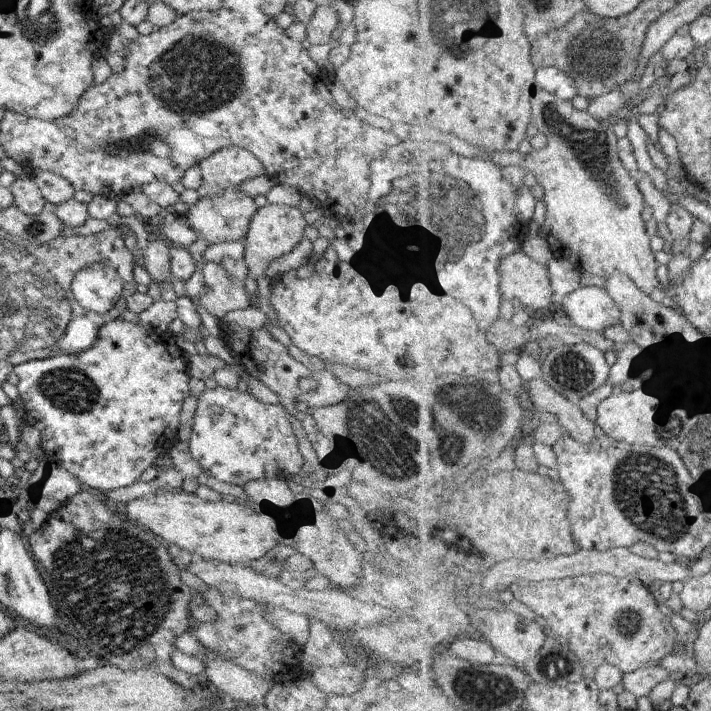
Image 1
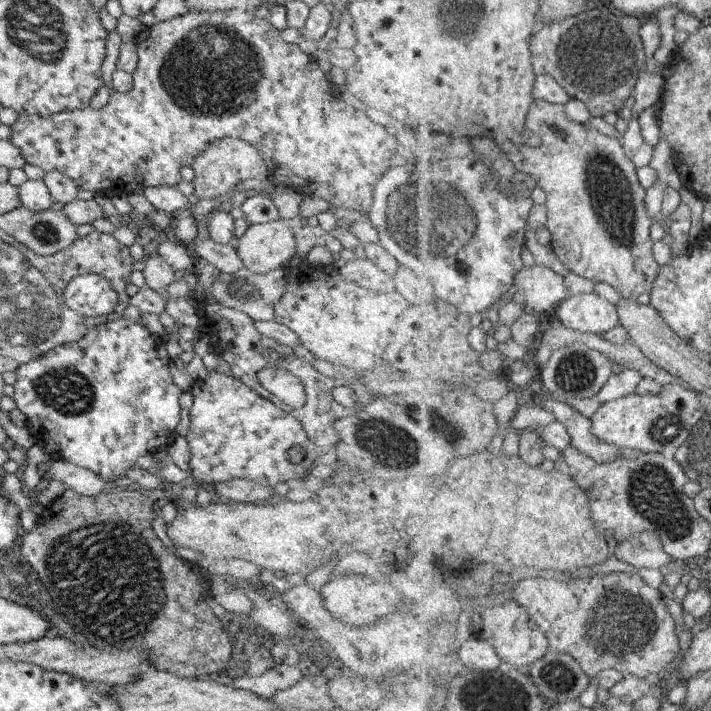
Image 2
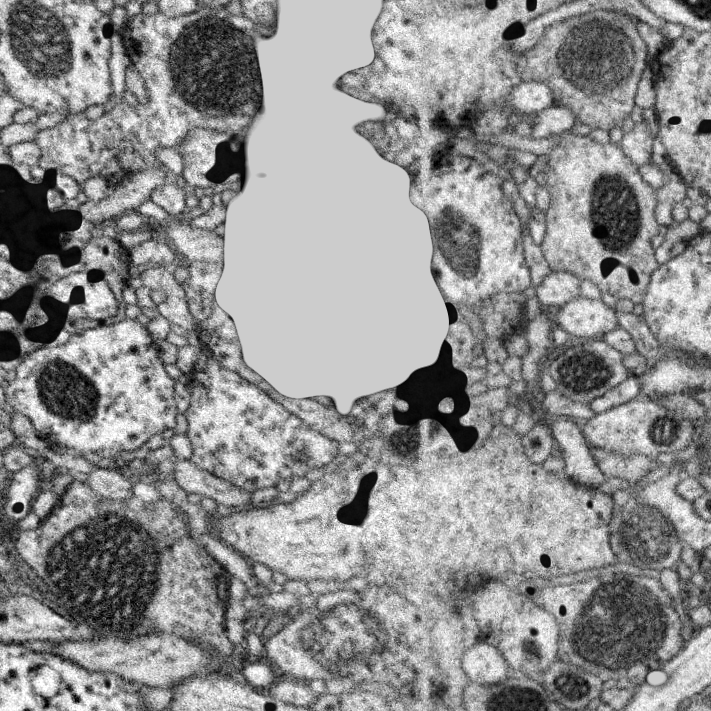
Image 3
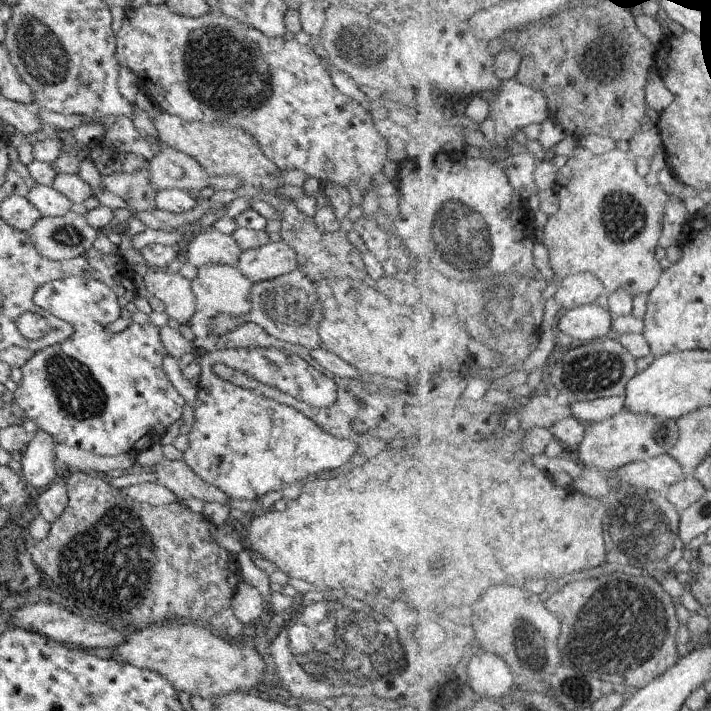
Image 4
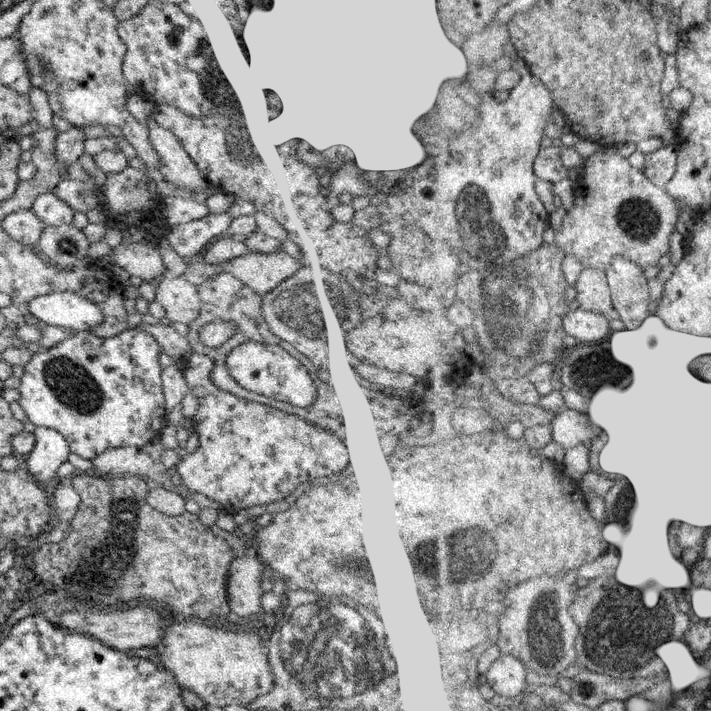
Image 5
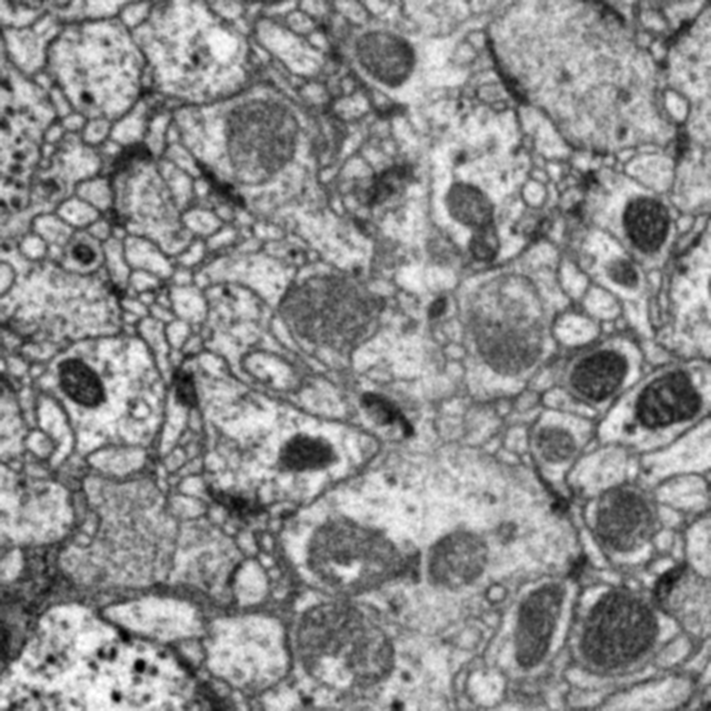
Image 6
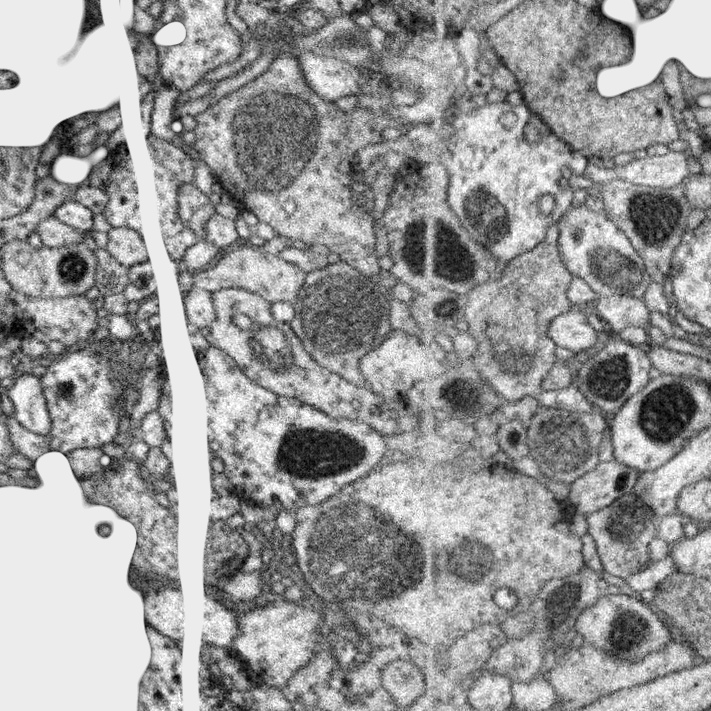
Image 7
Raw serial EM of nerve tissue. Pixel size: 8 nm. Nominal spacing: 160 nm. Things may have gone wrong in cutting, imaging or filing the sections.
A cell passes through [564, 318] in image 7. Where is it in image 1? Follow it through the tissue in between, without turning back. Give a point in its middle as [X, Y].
[591, 308]

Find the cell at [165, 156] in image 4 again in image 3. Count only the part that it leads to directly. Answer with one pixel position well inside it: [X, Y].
[135, 188]

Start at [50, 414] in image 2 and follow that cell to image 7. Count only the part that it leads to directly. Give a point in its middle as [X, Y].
[82, 389]

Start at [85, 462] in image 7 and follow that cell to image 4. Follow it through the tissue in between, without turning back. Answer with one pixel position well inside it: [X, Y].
[176, 475]

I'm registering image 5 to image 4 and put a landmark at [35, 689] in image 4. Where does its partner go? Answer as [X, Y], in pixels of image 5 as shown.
[23, 693]

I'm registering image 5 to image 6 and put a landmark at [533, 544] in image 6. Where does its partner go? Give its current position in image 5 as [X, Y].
[547, 539]

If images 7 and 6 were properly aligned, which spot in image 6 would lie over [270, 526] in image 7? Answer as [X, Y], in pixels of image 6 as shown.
[258, 527]

